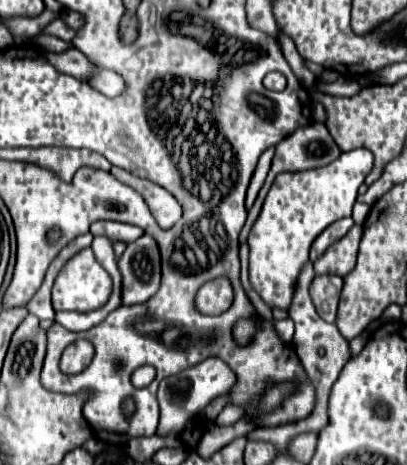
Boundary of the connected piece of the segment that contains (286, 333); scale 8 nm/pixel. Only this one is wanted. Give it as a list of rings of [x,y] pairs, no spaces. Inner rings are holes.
[[[291,318],[281,320],[281,322],[275,322],[275,332],[277,332],[277,336],[285,344],[291,344],[291,338],[293,338],[293,322],[291,322]]]

